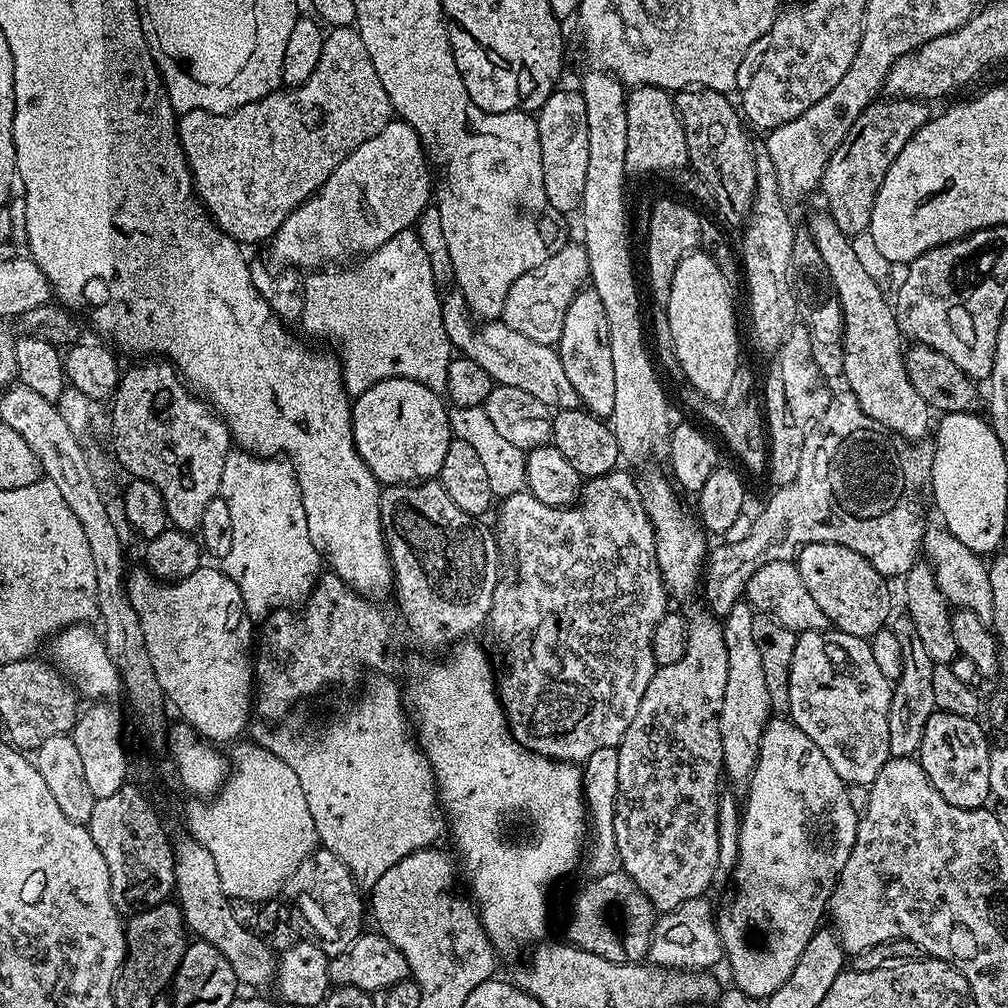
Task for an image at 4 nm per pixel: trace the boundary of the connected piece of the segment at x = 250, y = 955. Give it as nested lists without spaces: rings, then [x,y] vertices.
[[[185,838],[175,841],[174,855],[176,858],[174,900],[179,904],[181,914],[184,915],[187,931],[193,937],[217,947],[229,959],[230,966],[234,966],[234,974],[241,985],[271,985],[276,975],[277,953],[264,941],[264,937],[259,932],[241,926],[234,919],[232,900],[222,890],[222,882],[218,878],[218,866],[214,866],[214,858],[210,850],[206,850],[197,840]]]

